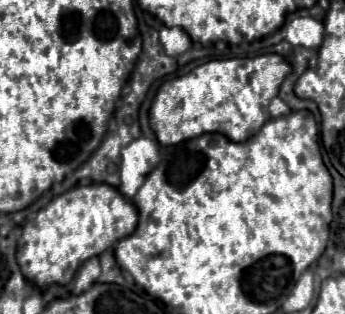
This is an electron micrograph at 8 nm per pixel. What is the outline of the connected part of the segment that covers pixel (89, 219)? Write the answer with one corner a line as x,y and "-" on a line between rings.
106,183
76,185
70,191
54,197
38,211
36,219
24,225
16,251
18,265
24,277
42,289
52,283
68,285
76,269
86,259
104,253
122,237
132,235
136,221
136,205
132,205
130,199
126,199
116,187

